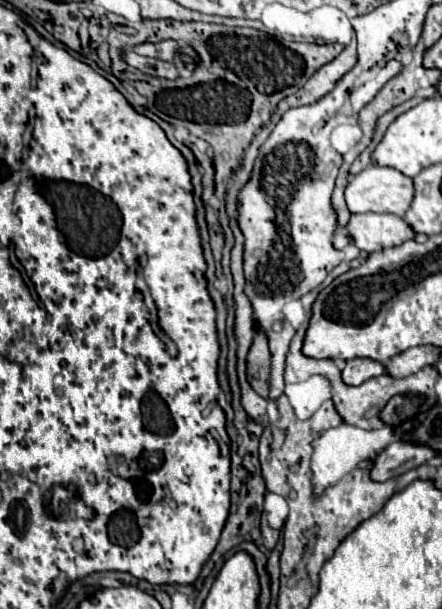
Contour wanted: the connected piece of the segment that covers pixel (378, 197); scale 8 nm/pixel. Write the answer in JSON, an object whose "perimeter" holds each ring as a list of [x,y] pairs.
{"perimeter":[[[368,166],[356,174],[346,188],[346,204],[350,212],[390,212],[404,216],[414,200],[414,180],[396,168],[388,166]]]}

